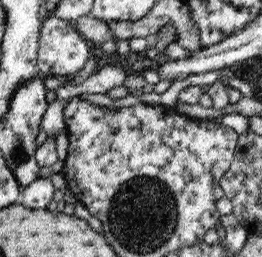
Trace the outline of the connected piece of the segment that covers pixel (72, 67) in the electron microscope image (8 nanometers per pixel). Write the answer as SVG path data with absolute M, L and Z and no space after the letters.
M48 16L40 31L39 75L60 79L74 77L88 62L89 47L86 41L71 21Z

